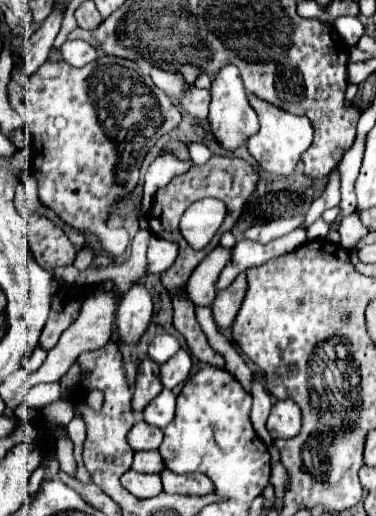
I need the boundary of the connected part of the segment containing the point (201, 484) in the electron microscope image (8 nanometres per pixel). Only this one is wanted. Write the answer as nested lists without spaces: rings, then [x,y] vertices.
[[[164,470],[160,474],[164,492],[168,494],[186,494],[186,496],[196,496],[196,494],[212,494],[214,486],[208,476],[204,474],[176,474],[172,470]]]

